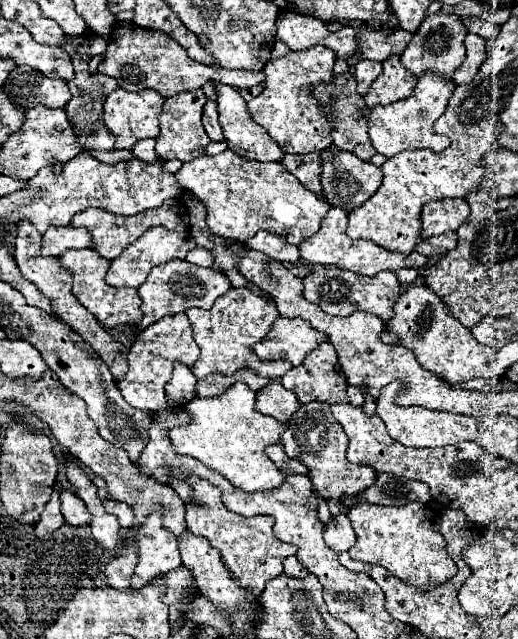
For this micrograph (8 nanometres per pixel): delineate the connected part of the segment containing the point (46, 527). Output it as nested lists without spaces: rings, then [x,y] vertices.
[[[54,487],[54,493],[50,497],[50,503],[46,505],[46,509],[42,513],[42,519],[34,527],[34,531],[36,531],[36,537],[42,539],[44,535],[56,531],[62,525],[64,525],[64,519],[62,519],[62,513],[60,513],[60,491]]]

